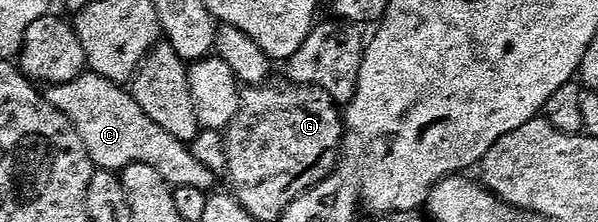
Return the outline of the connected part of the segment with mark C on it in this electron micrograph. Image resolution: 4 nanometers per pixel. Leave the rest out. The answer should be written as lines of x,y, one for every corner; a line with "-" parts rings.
84,74
73,82
48,87
45,95
58,112
69,118
77,134
81,134
81,142
85,142
85,150
89,150
96,169
118,173
130,164
144,164
153,166
163,181
175,188
193,186
211,190
216,187
216,173
205,170
205,166
193,158
188,145
173,138
173,134
165,134
165,130
137,106
126,87
94,74

